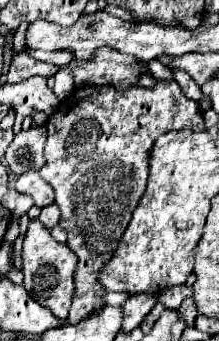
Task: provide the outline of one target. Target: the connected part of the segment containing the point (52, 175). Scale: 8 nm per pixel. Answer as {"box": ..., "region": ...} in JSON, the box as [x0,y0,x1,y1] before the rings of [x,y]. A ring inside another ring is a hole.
{"box":[41,81,203,323],"region":[[[157,81],[155,87],[133,87],[127,91],[117,91],[113,85],[99,87],[79,87],[71,97],[63,99],[55,113],[47,119],[47,163],[41,167],[41,177],[55,189],[55,203],[61,209],[59,225],[67,233],[67,245],[77,255],[75,269],[75,293],[67,323],[79,323],[91,313],[105,307],[105,289],[97,281],[97,273],[105,267],[121,241],[129,219],[145,193],[149,177],[149,153],[155,139],[167,131],[193,129],[203,131],[203,111],[191,99],[187,99],[175,81]]]}

